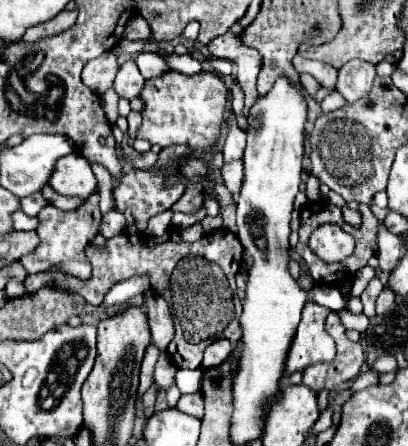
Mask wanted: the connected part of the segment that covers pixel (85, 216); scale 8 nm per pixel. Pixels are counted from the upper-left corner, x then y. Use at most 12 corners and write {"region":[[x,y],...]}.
{"region":[[96,193],[79,210],[45,206],[29,274],[59,268],[89,280],[85,246],[97,236]]}

